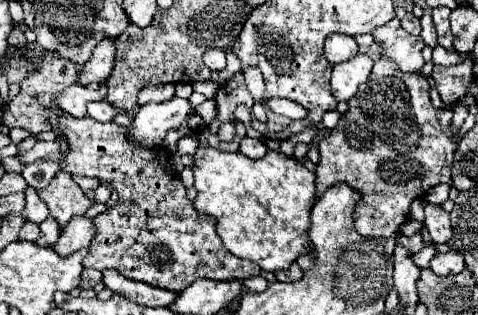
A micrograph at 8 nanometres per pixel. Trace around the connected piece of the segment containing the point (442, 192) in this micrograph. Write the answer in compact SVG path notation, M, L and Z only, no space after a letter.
M447 183L439 184L437 187L433 187L433 189L429 191L429 201L431 201L431 203L441 205L443 201L448 200L450 189L451 186L447 185Z

